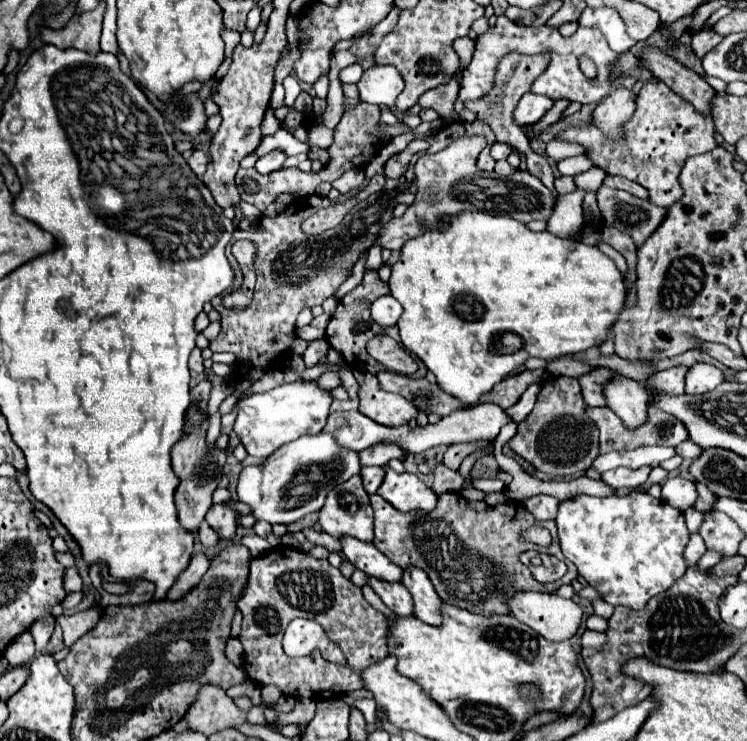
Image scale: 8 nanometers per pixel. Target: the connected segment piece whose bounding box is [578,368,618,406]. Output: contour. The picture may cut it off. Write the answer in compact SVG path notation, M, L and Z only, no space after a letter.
M598 368L596 372L578 378L580 386L582 386L582 394L588 406L606 406L606 398L604 398L604 384L610 382L612 376L616 376L618 372L608 370L608 368Z

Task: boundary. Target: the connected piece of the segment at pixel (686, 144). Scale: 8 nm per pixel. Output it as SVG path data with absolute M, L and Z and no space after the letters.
M646 82L642 86L636 100L636 112L626 124L626 142L612 140L592 124L586 124L586 128L568 128L558 138L586 146L586 154L598 168L602 168L606 174L624 176L642 184L648 190L650 202L664 208L678 202L684 194L678 174L686 158L716 148L712 116L706 118L700 114L690 102L674 94L664 82Z

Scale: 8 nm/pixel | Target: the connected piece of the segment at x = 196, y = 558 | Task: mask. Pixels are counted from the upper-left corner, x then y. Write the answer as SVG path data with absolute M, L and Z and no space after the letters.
M204 552L194 554L190 566L176 580L176 584L168 590L168 600L178 600L178 596L184 596L186 592L190 592L190 588L194 588L200 582L200 578L208 570L208 566L210 566L210 560L208 560L208 556Z

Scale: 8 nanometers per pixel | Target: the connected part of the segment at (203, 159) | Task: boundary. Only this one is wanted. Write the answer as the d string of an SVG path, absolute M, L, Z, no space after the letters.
M194 150L194 154L188 158L188 166L192 168L192 172L194 172L198 178L204 174L206 164L208 164L208 156L206 156L204 152L200 152L200 150Z

